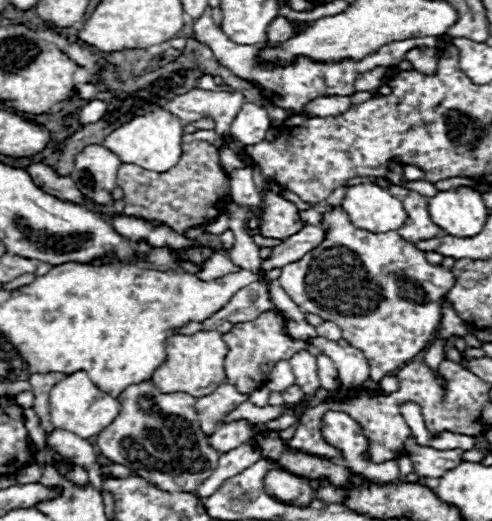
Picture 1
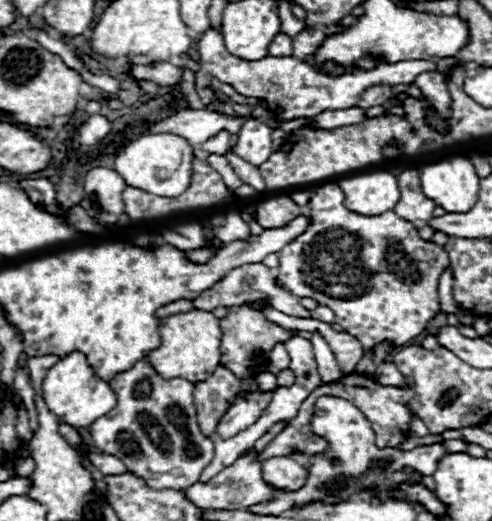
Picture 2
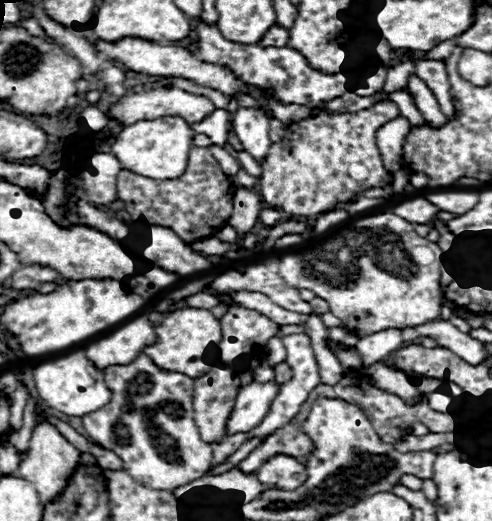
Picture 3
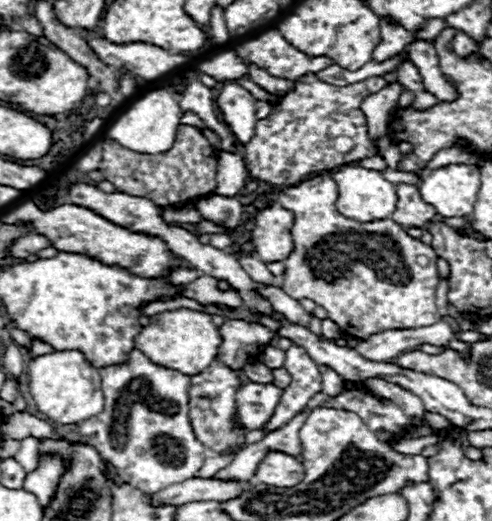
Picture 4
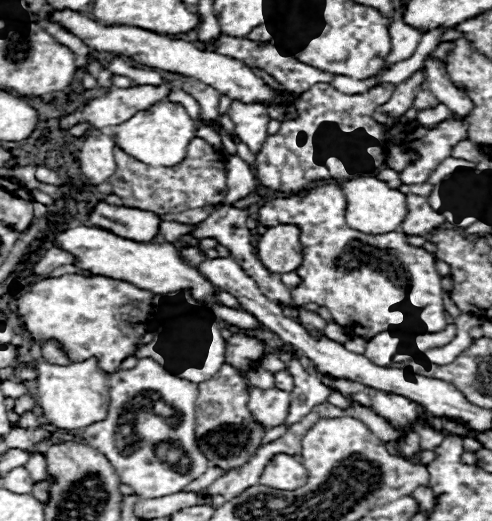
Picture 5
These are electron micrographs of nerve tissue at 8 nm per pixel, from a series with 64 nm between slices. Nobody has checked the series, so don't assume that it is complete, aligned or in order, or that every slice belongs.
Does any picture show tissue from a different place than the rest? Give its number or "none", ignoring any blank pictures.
none

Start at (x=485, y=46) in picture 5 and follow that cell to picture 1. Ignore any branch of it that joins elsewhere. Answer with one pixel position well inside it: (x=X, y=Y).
(x=473, y=24)

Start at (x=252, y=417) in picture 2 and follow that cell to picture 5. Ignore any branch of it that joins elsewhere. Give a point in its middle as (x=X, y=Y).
(x=268, y=407)

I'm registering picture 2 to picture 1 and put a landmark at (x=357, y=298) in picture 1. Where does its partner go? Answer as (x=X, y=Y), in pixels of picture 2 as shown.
(x=353, y=284)

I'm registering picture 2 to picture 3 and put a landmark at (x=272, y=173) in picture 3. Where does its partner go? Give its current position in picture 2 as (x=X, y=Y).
(x=273, y=180)

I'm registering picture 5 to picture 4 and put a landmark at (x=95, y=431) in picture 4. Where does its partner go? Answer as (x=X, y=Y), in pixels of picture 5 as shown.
(x=101, y=439)

